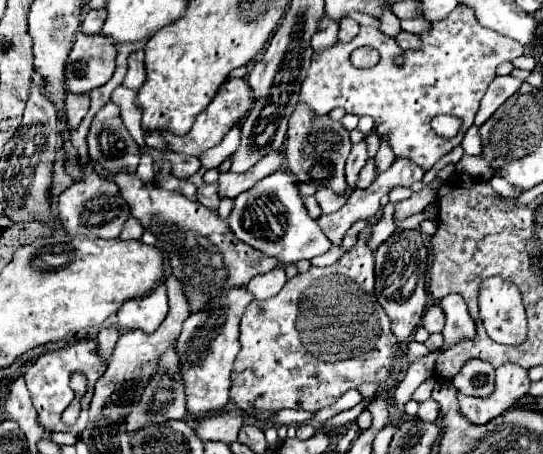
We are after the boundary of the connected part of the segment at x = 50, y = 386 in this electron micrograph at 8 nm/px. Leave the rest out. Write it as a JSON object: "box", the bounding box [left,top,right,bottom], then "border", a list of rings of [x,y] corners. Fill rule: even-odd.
{"box":[25,341,105,435],"border":[[[79,341],[79,343],[67,345],[67,347],[59,349],[59,351],[41,355],[27,369],[27,373],[25,373],[27,389],[31,393],[33,407],[37,409],[39,425],[45,431],[67,431],[67,433],[73,433],[73,435],[81,435],[81,431],[85,429],[85,425],[87,425],[87,407],[89,407],[89,401],[91,401],[93,387],[95,387],[99,375],[103,375],[103,371],[105,371],[105,363],[97,357],[97,351],[95,349],[97,349],[97,343],[95,341]],[[75,371],[81,371],[87,377],[87,393],[81,397],[81,415],[79,415],[79,419],[77,419],[77,423],[73,427],[61,427],[59,429],[59,417],[61,417],[63,409],[73,401],[73,389],[69,387],[69,381],[71,381],[71,375]]]}

